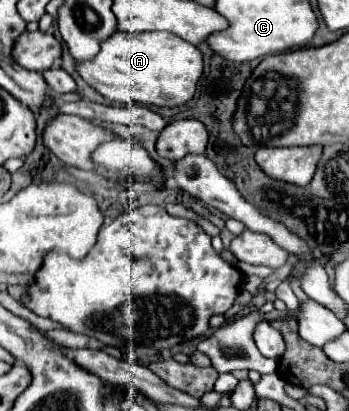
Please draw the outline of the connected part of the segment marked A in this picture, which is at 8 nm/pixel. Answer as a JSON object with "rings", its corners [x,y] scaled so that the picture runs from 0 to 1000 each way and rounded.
{"rings":[[[330,75],[318,90],[289,100],[289,124],[261,148],[215,153],[215,168],[249,207],[312,246],[513,260],[559,231],[564,197],[582,178],[582,139],[559,109],[484,75]]]}

